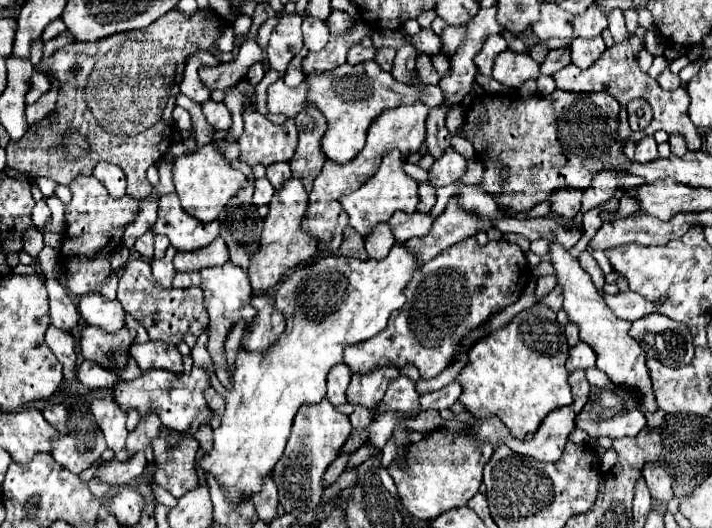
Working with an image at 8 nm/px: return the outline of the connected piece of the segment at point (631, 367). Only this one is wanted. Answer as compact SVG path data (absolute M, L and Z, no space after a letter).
M550 239L550 249L548 249L548 257L552 261L552 267L556 271L556 281L558 285L564 289L564 311L570 319L570 323L576 323L580 327L580 341L588 343L598 361L596 367L602 369L614 383L618 385L626 385L634 391L638 391L642 395L642 407L644 413L648 411L656 411L656 401L654 401L654 393L652 393L652 383L650 383L650 373L646 369L646 353L640 347L640 343L636 343L636 339L632 339L628 335L630 329L630 321L618 319L612 309L606 305L604 297L600 295L600 291L596 291L594 283L590 281L590 275L580 267L578 259L572 257L570 249L564 249L556 239Z

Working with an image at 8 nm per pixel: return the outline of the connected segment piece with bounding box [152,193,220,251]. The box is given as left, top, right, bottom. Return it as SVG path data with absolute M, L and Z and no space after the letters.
M168 193L160 199L152 233L166 235L178 251L196 251L208 247L220 235L220 223L200 223L180 207L176 193Z

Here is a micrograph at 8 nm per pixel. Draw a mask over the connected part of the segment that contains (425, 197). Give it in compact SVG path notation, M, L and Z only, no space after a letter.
M420 181L418 193L420 193L420 203L416 209L422 213L428 213L432 209L432 205L436 203L436 189L430 185L430 181Z

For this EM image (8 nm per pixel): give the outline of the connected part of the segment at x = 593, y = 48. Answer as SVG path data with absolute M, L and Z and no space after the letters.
M594 37L594 39L574 39L570 45L570 53L572 53L572 63L586 69L590 67L602 53L604 53L606 45L602 41L602 37Z

